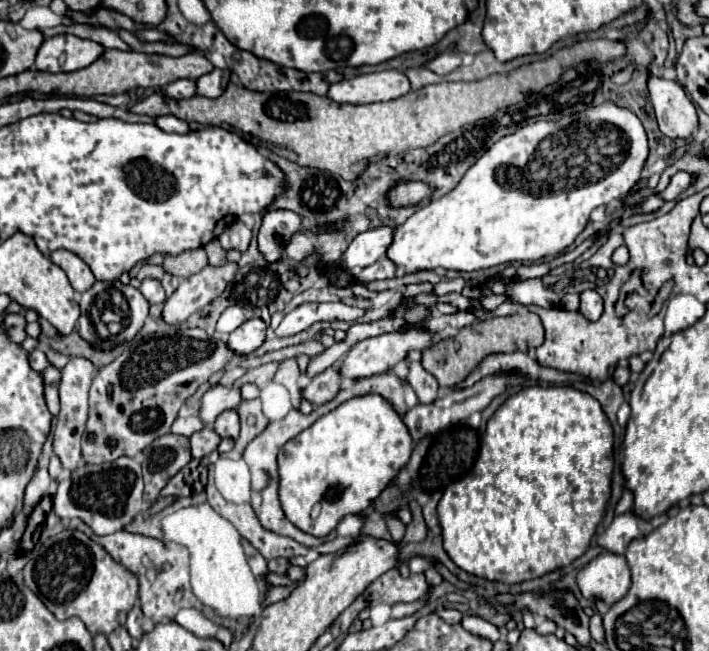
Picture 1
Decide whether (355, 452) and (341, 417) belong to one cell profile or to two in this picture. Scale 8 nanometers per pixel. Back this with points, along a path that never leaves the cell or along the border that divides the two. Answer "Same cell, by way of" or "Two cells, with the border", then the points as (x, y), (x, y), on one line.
Same cell, by way of (353, 447)

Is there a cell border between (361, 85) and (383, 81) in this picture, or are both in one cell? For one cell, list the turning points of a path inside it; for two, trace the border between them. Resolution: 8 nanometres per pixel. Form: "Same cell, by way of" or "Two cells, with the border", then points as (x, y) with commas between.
Same cell, by way of (372, 84)

